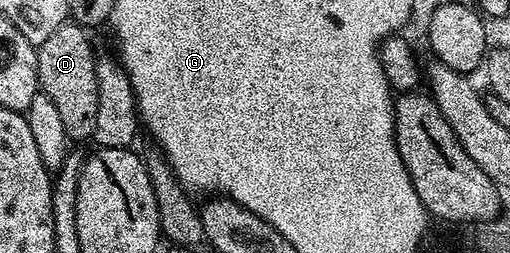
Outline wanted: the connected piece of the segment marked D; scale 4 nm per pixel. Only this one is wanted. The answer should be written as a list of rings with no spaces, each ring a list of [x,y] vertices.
[[[67,23],[56,27],[38,51],[38,87],[52,99],[57,107],[64,131],[71,142],[93,138],[96,131],[96,111],[100,111],[98,84],[96,83],[96,52],[85,28],[77,23]]]

